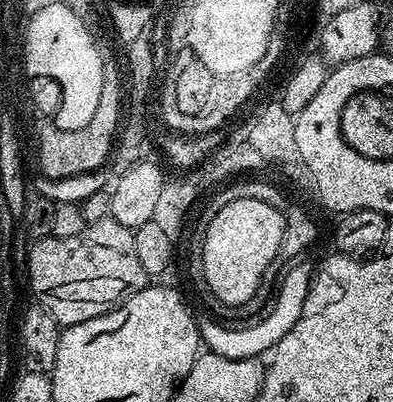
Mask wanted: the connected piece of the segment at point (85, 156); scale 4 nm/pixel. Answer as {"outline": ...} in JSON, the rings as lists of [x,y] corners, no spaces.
{"outline":[[[114,81],[102,85],[100,104],[96,107],[92,119],[88,119],[88,127],[80,127],[76,131],[64,131],[52,127],[45,129],[41,140],[36,144],[38,150],[38,173],[52,180],[64,180],[70,176],[84,175],[103,168],[110,157],[110,148],[114,145],[114,135],[118,131],[118,116],[123,116],[123,107],[112,104]]]}

